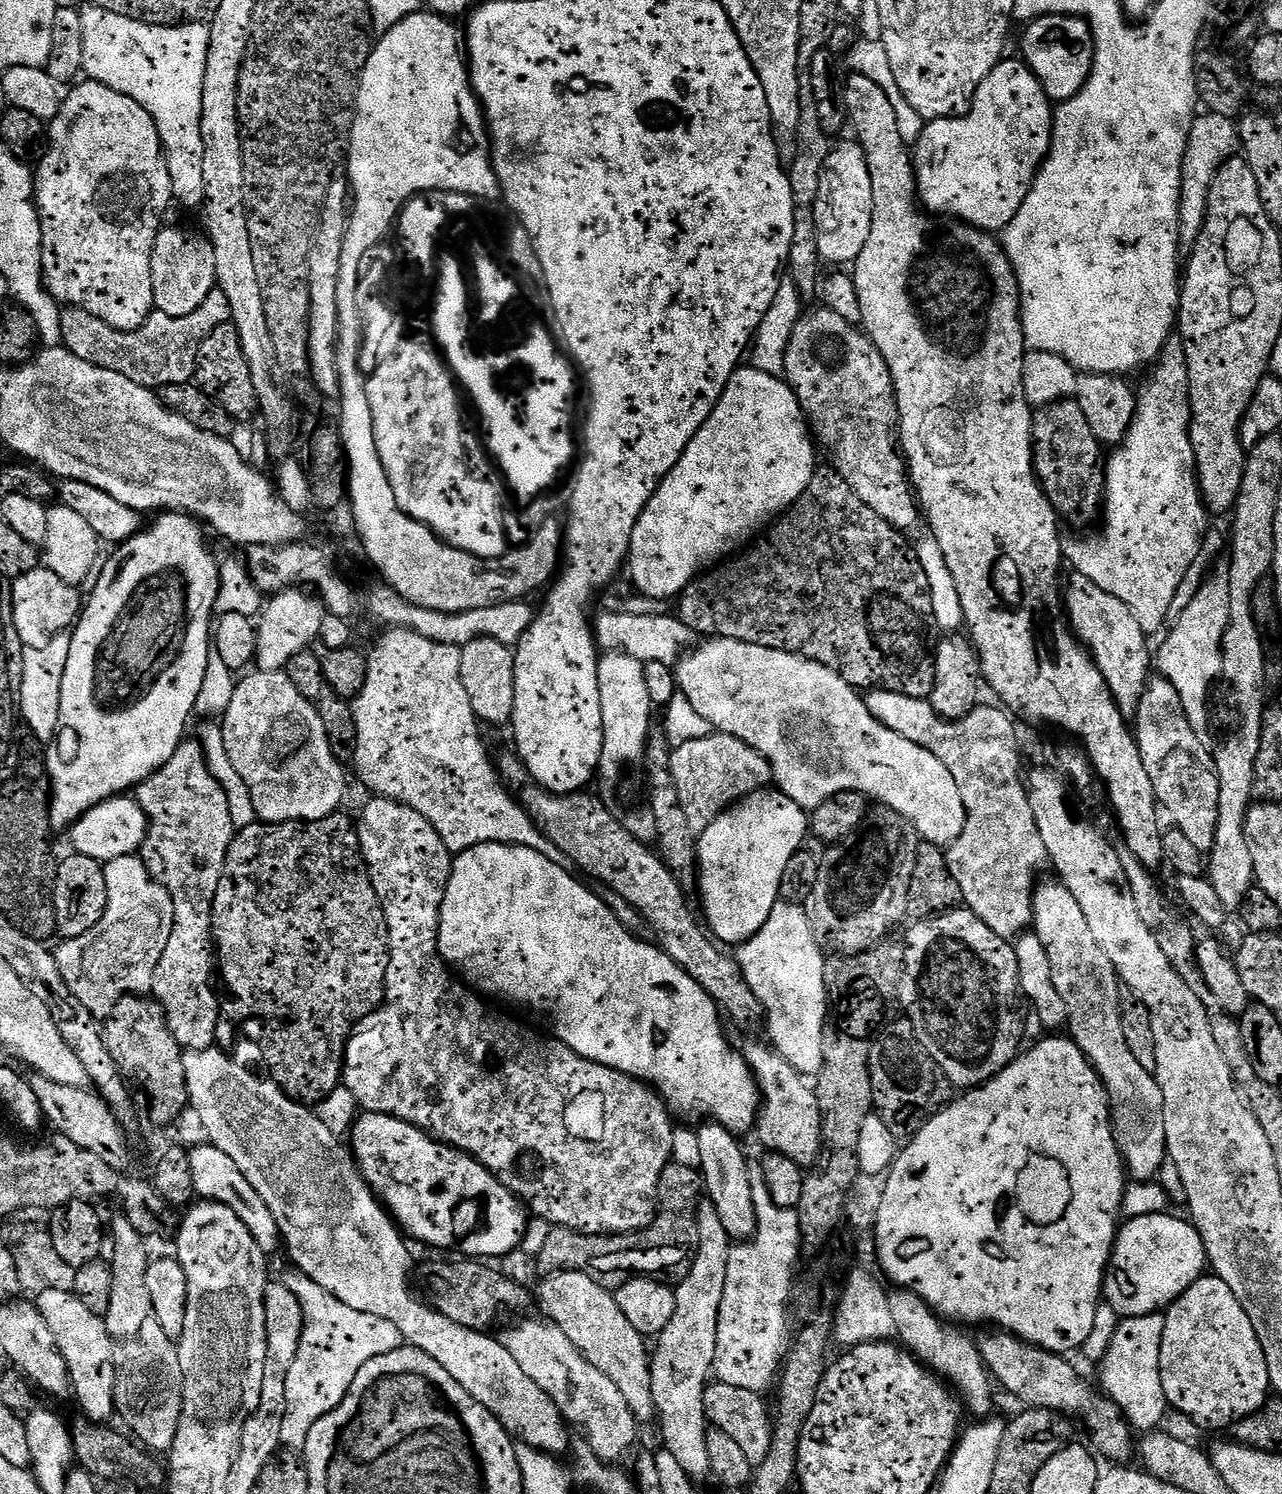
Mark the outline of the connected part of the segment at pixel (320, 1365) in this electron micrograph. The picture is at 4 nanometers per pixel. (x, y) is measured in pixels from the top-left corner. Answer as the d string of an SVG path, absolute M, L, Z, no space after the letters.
M288 1270L284 1276L284 1288L290 1295L296 1296L297 1302L300 1303L298 1312L302 1317L302 1327L298 1354L294 1354L294 1362L288 1367L288 1372L284 1376L285 1412L282 1418L280 1442L284 1448L303 1448L314 1422L330 1414L330 1410L334 1410L340 1405L342 1398L346 1398L358 1370L366 1366L370 1358L378 1358L382 1354L401 1347L402 1339L398 1330L387 1321L386 1317L374 1317L371 1313L363 1313L354 1310L351 1306L346 1306L344 1302L332 1297L316 1282L298 1271Z

